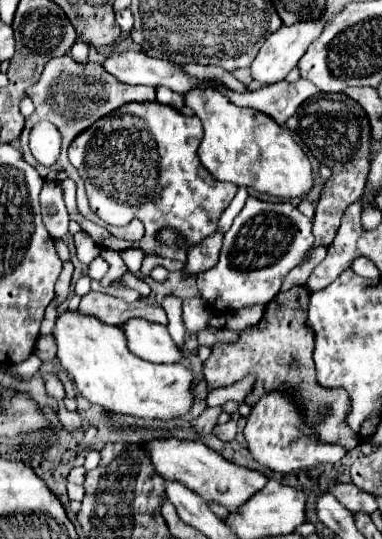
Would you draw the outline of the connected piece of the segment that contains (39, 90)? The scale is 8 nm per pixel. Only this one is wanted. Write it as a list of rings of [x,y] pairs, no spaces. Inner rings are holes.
[[[67,53],[67,55],[59,57],[59,59],[51,59],[51,61],[45,65],[45,69],[43,69],[39,81],[27,89],[27,95],[29,95],[31,101],[35,103],[35,111],[33,111],[31,117],[25,119],[25,127],[23,127],[23,133],[21,133],[23,159],[25,159],[29,165],[33,165],[45,181],[57,181],[57,183],[61,183],[63,179],[73,179],[75,185],[77,185],[77,208],[86,219],[97,223],[97,225],[101,225],[101,227],[105,227],[111,235],[115,235],[115,237],[119,237],[119,239],[139,241],[139,239],[143,237],[143,233],[145,233],[141,221],[135,221],[135,219],[133,219],[129,225],[125,225],[124,227],[111,227],[111,225],[107,225],[105,221],[101,221],[101,219],[93,213],[93,209],[89,207],[87,195],[85,195],[83,179],[79,177],[77,169],[75,169],[75,167],[69,163],[69,159],[67,159],[67,147],[69,147],[69,143],[71,143],[79,133],[83,133],[83,129],[91,127],[97,119],[105,117],[107,113],[115,111],[117,107],[121,107],[121,105],[125,105],[125,103],[131,103],[131,101],[155,101],[155,89],[145,89],[145,87],[143,87],[143,89],[135,89],[133,85],[115,83],[115,79],[101,79],[101,81],[97,81],[97,77],[95,77],[95,81],[83,81],[83,65],[77,63],[77,61]],[[43,119],[55,123],[55,127],[59,129],[59,133],[61,133],[61,137],[63,137],[61,155],[59,155],[57,163],[53,163],[51,167],[41,167],[41,165],[37,165],[35,159],[33,159],[33,155],[31,155],[31,151],[29,151],[29,143],[27,143],[27,137],[29,137],[31,127],[33,127],[37,121],[43,121]]]

